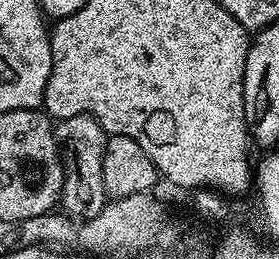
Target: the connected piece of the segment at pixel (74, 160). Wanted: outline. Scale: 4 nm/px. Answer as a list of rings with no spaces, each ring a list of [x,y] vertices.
[[[80,113],[79,115],[71,115],[71,119],[60,121],[55,132],[58,142],[63,146],[68,168],[72,172],[74,169],[81,176],[73,177],[73,175],[69,175],[65,178],[65,188],[63,190],[64,212],[74,218],[81,217],[80,219],[93,216],[107,204],[105,181],[101,178],[103,151],[107,140],[105,128],[90,113]]]

